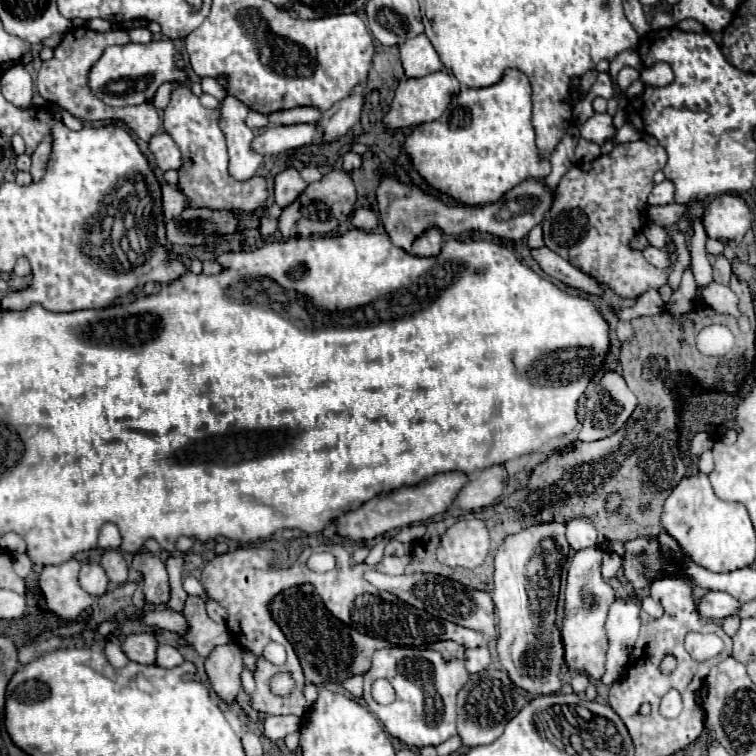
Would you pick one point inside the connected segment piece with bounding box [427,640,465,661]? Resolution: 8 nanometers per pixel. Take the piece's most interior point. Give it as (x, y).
(449, 649)

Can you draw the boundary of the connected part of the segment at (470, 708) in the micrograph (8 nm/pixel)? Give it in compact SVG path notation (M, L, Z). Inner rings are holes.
M484 669L482 673L470 675L468 683L458 693L458 735L464 747L478 747L496 741L504 725L526 705L524 693L508 679L506 671Z

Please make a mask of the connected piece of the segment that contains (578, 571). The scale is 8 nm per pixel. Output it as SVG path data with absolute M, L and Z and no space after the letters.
M588 547L574 553L568 569L568 585L566 585L566 617L562 621L562 641L566 651L566 665L572 671L586 673L590 679L600 679L604 675L606 665L606 649L608 637L604 631L606 615L610 605L614 603L612 587L600 575L602 549Z

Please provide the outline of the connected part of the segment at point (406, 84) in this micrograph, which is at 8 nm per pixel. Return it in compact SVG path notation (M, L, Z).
M444 69L436 71L436 73L430 73L426 77L404 79L404 81L400 81L400 85L396 89L396 97L392 101L392 107L390 107L388 115L384 117L384 125L388 129L400 129L400 127L416 127L420 123L434 121L446 111L452 95L454 95L454 79Z

